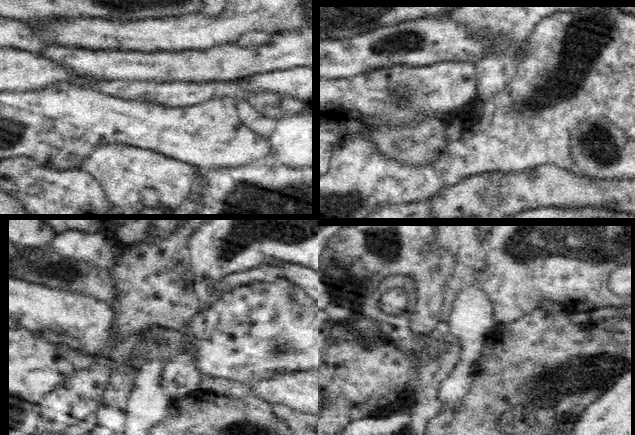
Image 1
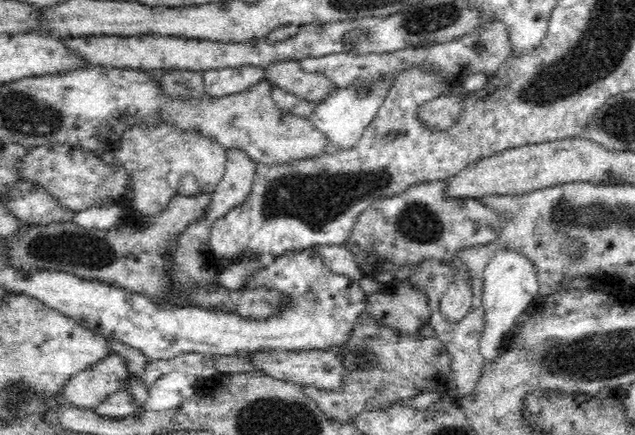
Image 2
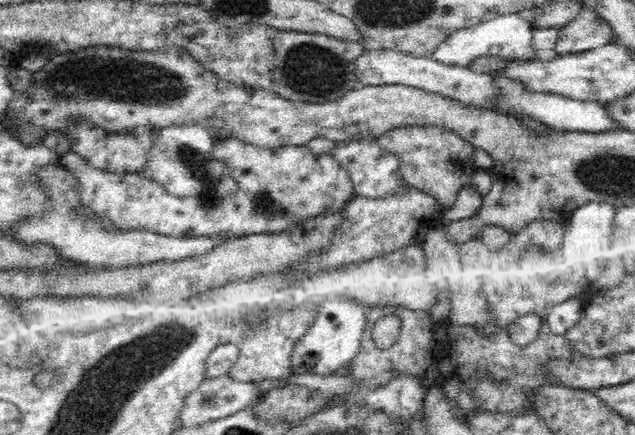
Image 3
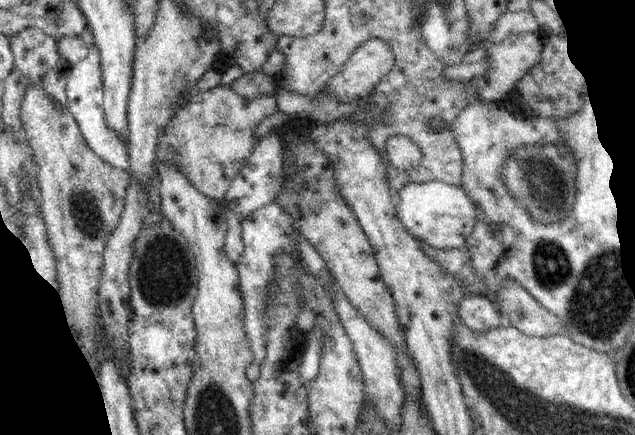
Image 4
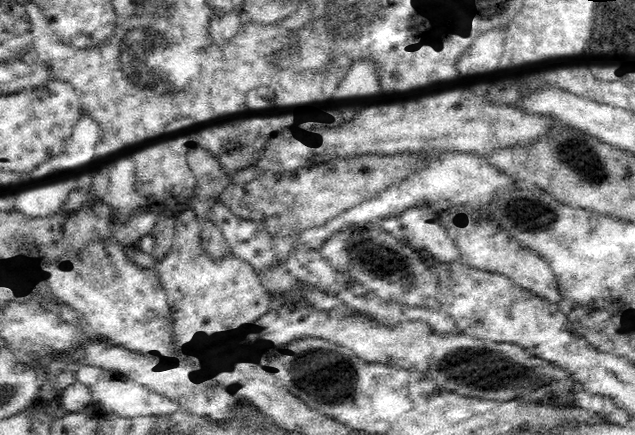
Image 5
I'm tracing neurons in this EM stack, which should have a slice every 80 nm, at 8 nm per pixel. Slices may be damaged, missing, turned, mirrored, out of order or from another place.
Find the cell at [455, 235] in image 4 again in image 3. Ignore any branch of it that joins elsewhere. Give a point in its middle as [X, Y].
[335, 339]

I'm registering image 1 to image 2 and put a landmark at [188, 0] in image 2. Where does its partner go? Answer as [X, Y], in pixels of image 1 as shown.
[149, 13]

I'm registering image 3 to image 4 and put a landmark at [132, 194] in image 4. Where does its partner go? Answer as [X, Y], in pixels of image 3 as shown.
[398, 57]

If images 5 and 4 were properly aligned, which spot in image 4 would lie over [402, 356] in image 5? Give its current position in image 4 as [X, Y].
[205, 341]

